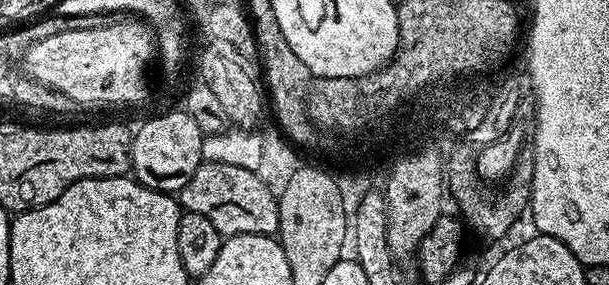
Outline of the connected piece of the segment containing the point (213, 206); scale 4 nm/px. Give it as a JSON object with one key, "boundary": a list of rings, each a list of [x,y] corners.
{"boundary":[[[202,163],[189,178],[177,199],[184,209],[193,214],[205,214],[223,237],[241,234],[275,236],[279,230],[279,202],[276,193],[257,172],[241,170],[241,166]]]}

